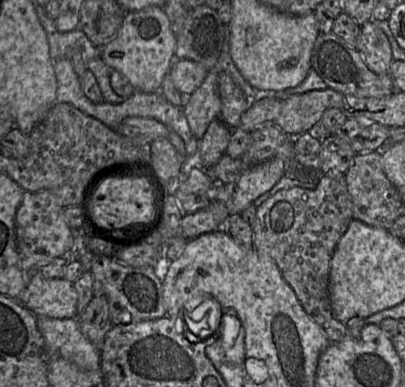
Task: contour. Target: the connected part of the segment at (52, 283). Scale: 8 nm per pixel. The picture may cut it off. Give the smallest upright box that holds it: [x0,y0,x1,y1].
[19,273,77,318]

